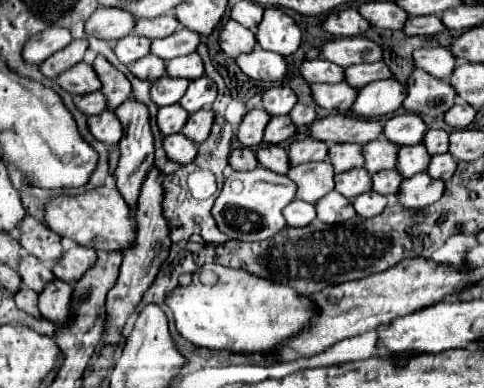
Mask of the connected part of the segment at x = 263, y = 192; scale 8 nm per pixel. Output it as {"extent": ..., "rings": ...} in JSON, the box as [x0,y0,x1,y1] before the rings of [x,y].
{"extent":[213,167,295,241],"rings":[[[255,167],[251,171],[233,171],[223,185],[223,191],[219,193],[215,205],[213,205],[213,217],[217,221],[219,231],[225,235],[239,239],[239,241],[263,241],[273,237],[285,227],[283,209],[295,199],[295,183],[287,175],[279,175],[273,171],[267,171],[265,167]]]}

